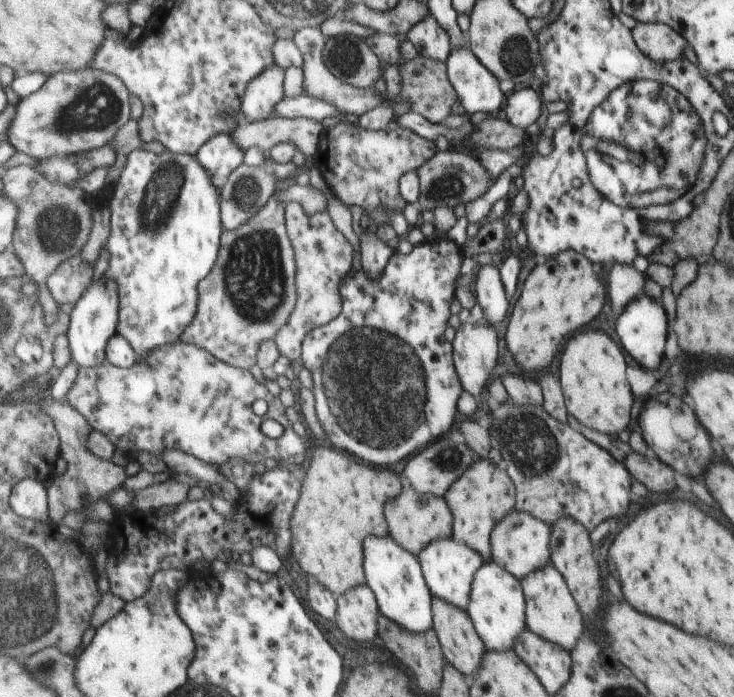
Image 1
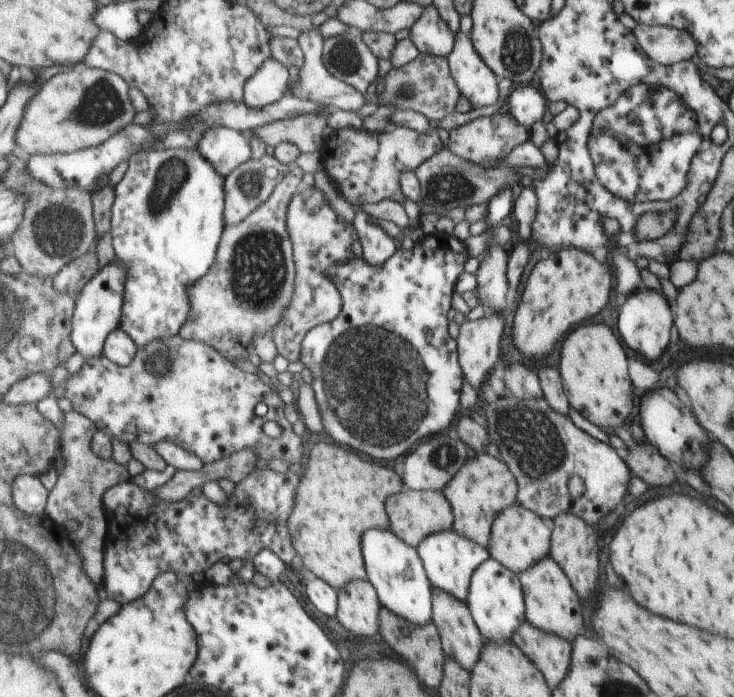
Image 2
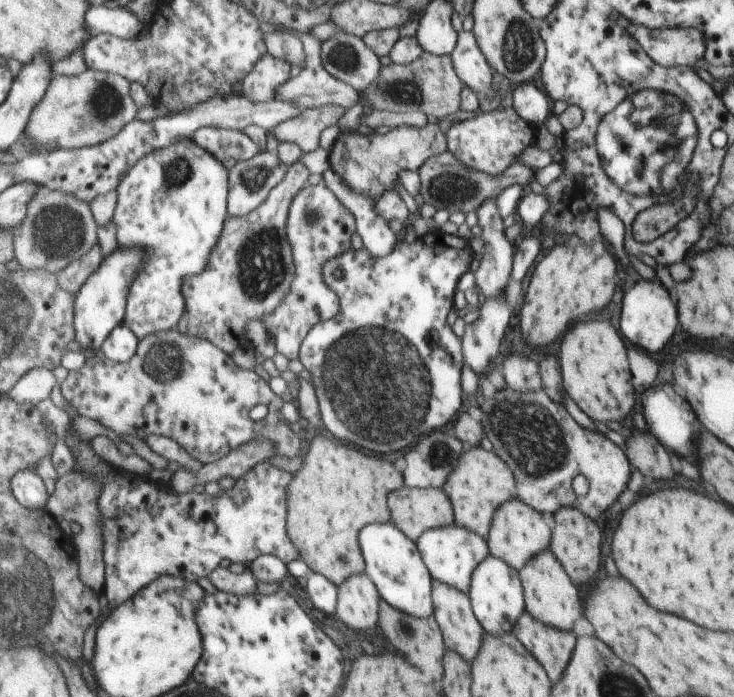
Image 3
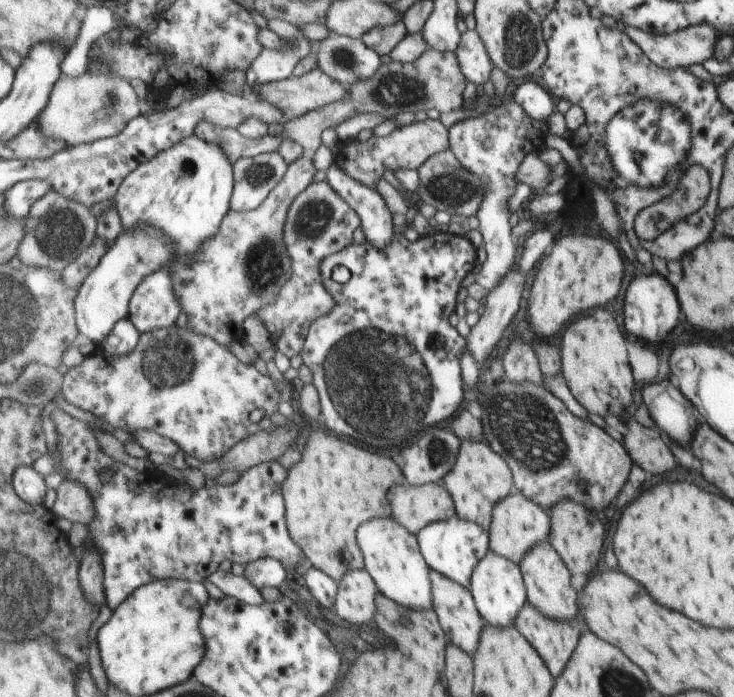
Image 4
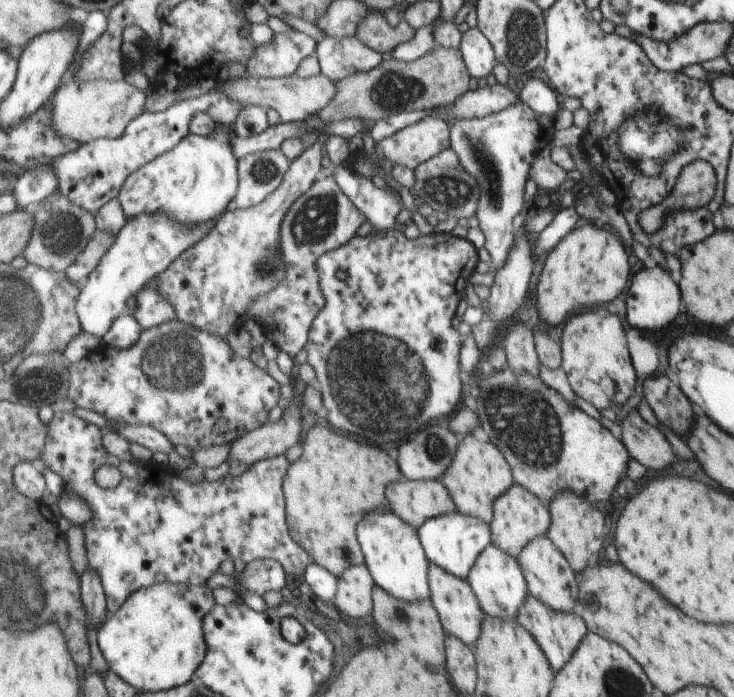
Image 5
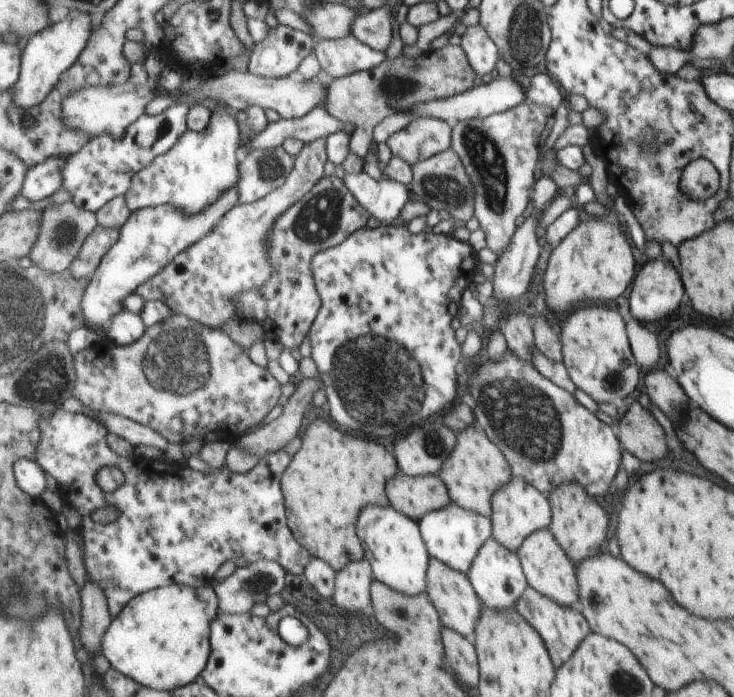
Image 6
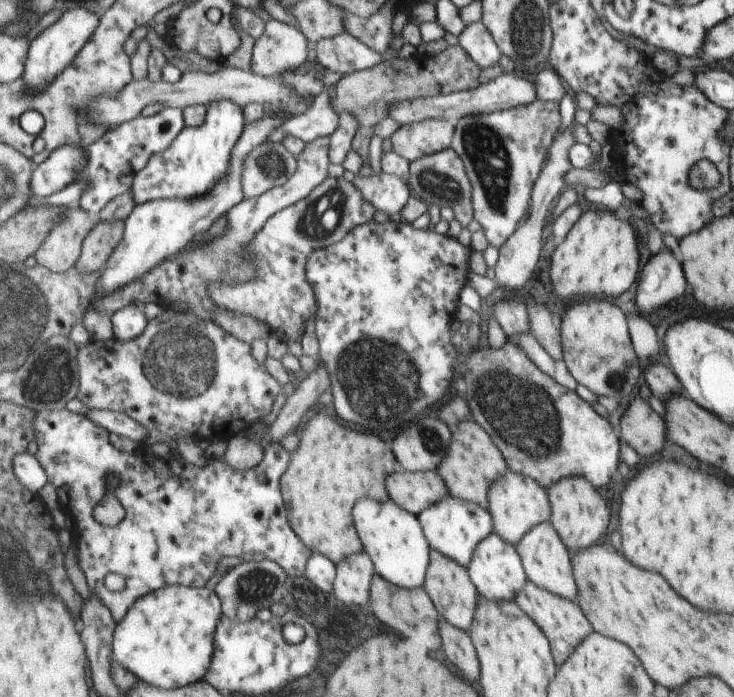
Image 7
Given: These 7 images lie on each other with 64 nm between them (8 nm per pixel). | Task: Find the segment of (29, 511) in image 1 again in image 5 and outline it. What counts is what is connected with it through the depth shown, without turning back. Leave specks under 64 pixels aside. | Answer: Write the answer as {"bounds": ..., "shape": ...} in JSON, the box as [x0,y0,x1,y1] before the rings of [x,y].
{"bounds":[14,460,48,501],"shape":[[[34,460],[18,463],[14,469],[17,490],[27,498],[41,501],[41,498],[48,493],[43,473],[44,471]]]}

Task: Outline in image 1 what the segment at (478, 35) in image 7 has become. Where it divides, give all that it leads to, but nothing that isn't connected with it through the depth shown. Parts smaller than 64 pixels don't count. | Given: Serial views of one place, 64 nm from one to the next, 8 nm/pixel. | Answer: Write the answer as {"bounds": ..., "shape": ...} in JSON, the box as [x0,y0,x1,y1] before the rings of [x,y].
{"bounds":[444,47,503,116],"shape":[[[468,47],[453,48],[444,62],[449,84],[455,90],[464,112],[467,114],[485,112],[489,116],[495,115],[501,106],[503,92],[499,90],[498,80],[473,56],[473,52]]]}

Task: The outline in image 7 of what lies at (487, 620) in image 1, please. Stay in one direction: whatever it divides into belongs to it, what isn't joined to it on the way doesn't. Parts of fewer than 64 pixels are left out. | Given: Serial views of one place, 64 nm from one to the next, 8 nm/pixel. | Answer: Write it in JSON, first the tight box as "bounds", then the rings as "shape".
{"bounds":[466,532,527,603],"shape":[[[493,532],[481,540],[473,550],[466,570],[473,587],[476,588],[477,595],[495,603],[514,601],[515,596],[524,590],[527,582],[527,576],[516,554],[515,546],[504,542]]]}

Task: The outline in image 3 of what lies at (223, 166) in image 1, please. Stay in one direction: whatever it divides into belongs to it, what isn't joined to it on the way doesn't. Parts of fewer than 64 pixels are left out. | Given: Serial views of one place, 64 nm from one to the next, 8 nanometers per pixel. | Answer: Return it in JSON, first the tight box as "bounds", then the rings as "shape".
{"bounds":[193,126,266,170],"shape":[[[205,126],[197,130],[193,139],[201,148],[219,158],[227,170],[233,170],[237,163],[249,160],[266,150],[261,150],[261,146],[248,134],[235,129]]]}

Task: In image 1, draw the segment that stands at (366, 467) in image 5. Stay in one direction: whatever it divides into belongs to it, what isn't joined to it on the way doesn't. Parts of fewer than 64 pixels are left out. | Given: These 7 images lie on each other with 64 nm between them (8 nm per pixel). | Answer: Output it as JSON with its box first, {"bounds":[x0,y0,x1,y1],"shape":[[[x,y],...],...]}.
{"bounds":[292,446,401,597],"shape":[[[319,446],[314,450],[308,470],[302,481],[300,501],[292,518],[293,555],[300,568],[310,579],[321,582],[329,588],[335,597],[345,590],[363,586],[362,546],[365,536],[387,536],[387,524],[383,516],[383,507],[389,498],[395,498],[401,492],[399,478],[391,472],[391,468],[371,468],[367,464],[359,464],[347,452],[337,448]]]}

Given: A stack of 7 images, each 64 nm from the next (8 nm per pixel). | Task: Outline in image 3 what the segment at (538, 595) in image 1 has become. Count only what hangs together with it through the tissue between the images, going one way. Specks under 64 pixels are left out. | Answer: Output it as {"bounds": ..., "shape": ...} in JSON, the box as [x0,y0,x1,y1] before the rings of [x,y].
{"bounds":[519,550,581,632],"shape":[[[541,550],[541,553],[529,558],[527,564],[519,570],[519,576],[523,590],[524,610],[531,614],[531,618],[545,626],[553,626],[555,630],[569,632],[573,628],[573,622],[581,618],[579,592],[567,578],[567,572],[551,550]]]}

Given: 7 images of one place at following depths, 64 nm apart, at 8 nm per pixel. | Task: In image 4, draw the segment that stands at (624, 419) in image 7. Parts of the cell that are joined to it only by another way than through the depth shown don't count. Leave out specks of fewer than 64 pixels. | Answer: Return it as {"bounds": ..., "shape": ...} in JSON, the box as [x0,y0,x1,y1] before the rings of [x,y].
{"bounds":[622,417,677,476],"shape":[[[633,417],[624,425],[627,434],[622,436],[622,441],[633,464],[637,464],[651,476],[671,472],[676,467],[677,463],[663,442],[662,435],[655,429],[642,426]]]}

